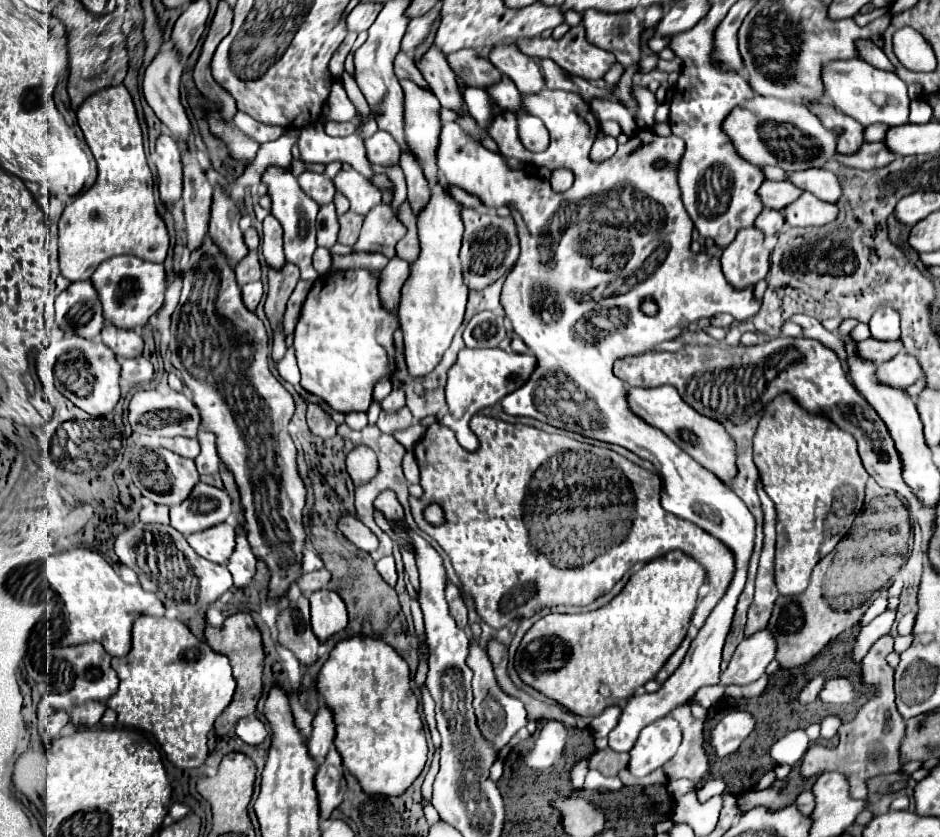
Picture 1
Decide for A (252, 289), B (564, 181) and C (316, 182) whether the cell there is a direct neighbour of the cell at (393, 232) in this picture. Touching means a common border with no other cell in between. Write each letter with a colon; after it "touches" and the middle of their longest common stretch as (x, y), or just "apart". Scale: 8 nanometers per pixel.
A: apart
B: apart
C: apart

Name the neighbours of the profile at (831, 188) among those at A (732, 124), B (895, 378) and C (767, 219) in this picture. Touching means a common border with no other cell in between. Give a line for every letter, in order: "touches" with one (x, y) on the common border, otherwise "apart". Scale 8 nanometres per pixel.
A: touches (806, 169)
B: apart
C: apart

